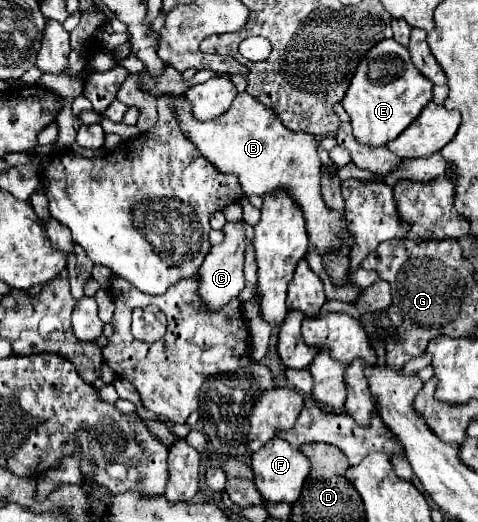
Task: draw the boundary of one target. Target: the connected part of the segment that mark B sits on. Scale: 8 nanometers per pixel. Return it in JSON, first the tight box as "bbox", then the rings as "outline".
{"bbox":[175,92,351,254],"outline":[[[247,92],[237,94],[231,108],[211,122],[195,120],[183,96],[177,96],[175,112],[183,132],[193,140],[199,152],[221,172],[239,176],[239,184],[247,196],[263,196],[275,188],[287,190],[303,210],[311,248],[317,248],[319,254],[325,254],[341,244],[351,246],[351,234],[345,226],[345,216],[341,212],[329,210],[321,198],[321,162],[317,156],[315,136],[283,128],[279,116],[275,116],[271,108],[259,104],[259,100]]]}

